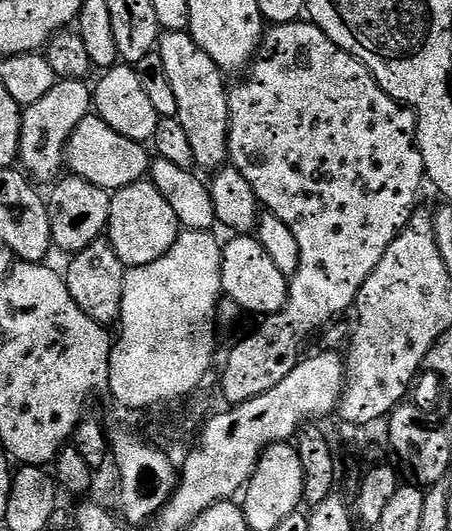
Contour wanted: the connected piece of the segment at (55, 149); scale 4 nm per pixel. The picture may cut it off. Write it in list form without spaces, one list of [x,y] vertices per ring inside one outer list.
[[[59,79],[53,89],[49,89],[49,93],[41,97],[41,101],[37,101],[37,105],[29,105],[22,112],[18,162],[32,180],[55,181],[60,178],[59,170],[64,170],[67,143],[71,134],[75,132],[80,121],[93,111],[93,91],[87,85],[81,79]]]

